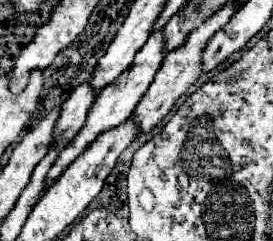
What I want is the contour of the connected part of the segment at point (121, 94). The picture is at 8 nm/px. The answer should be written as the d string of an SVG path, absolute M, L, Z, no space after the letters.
M160 31L158 35L150 35L150 39L148 39L146 45L142 47L142 51L138 51L138 55L134 57L134 63L132 63L110 87L104 87L104 89L96 95L96 101L92 103L92 107L90 107L90 111L88 111L88 117L86 117L84 127L78 131L78 135L74 137L74 141L72 141L68 147L64 147L64 149L60 151L58 159L56 159L54 165L50 167L50 171L48 171L48 175L46 175L46 187L44 187L44 189L48 189L48 187L64 173L64 169L66 169L92 141L96 141L96 137L98 137L100 133L104 133L104 131L108 131L108 129L114 129L114 127L122 125L122 123L128 119L132 107L134 107L134 105L138 103L138 99L144 95L146 87L150 87L150 83L152 83L152 79L154 79L158 67L162 65L162 59L164 59L164 55L162 55L162 31Z

